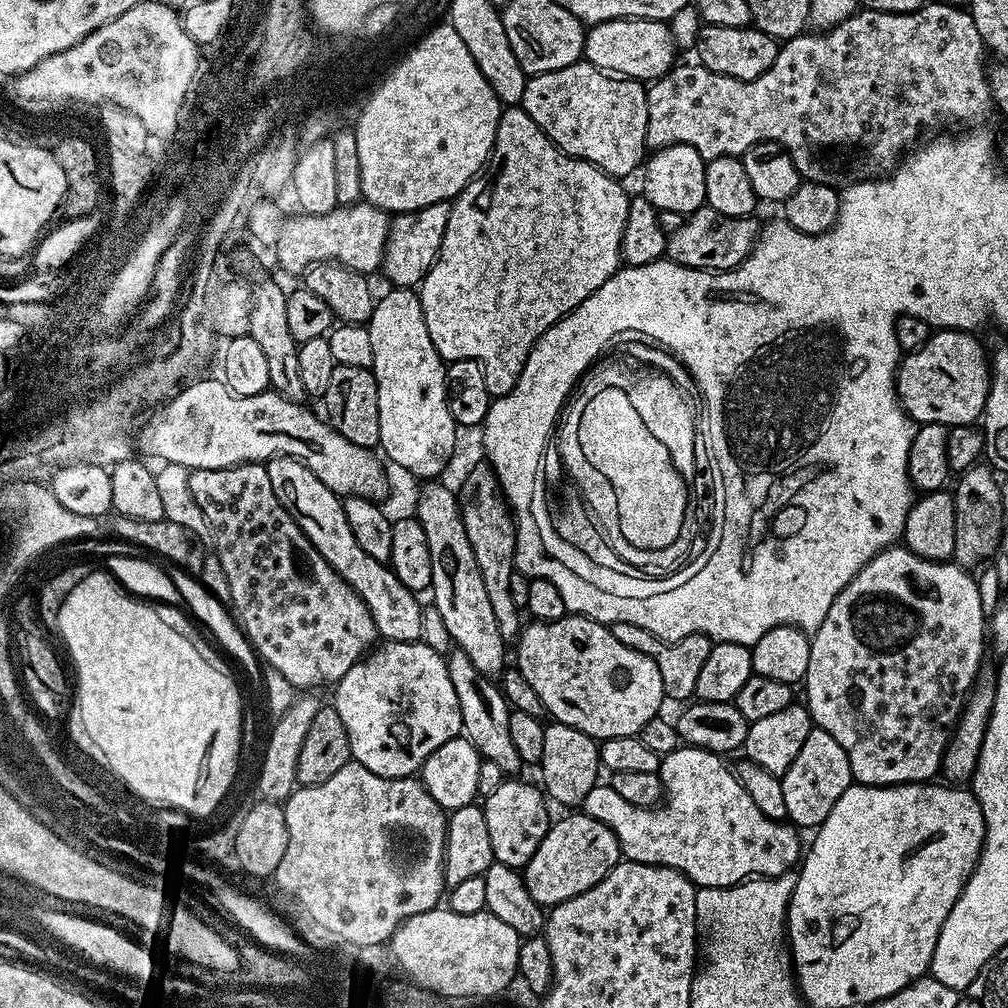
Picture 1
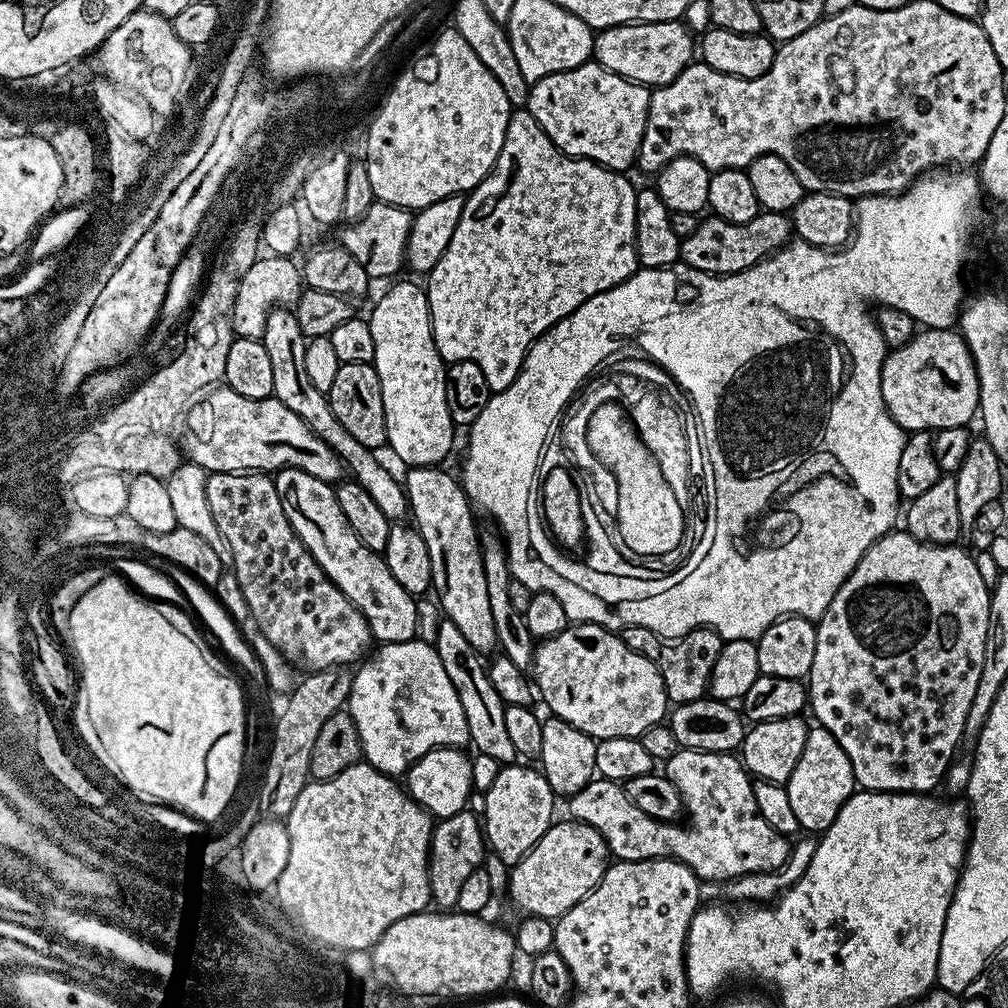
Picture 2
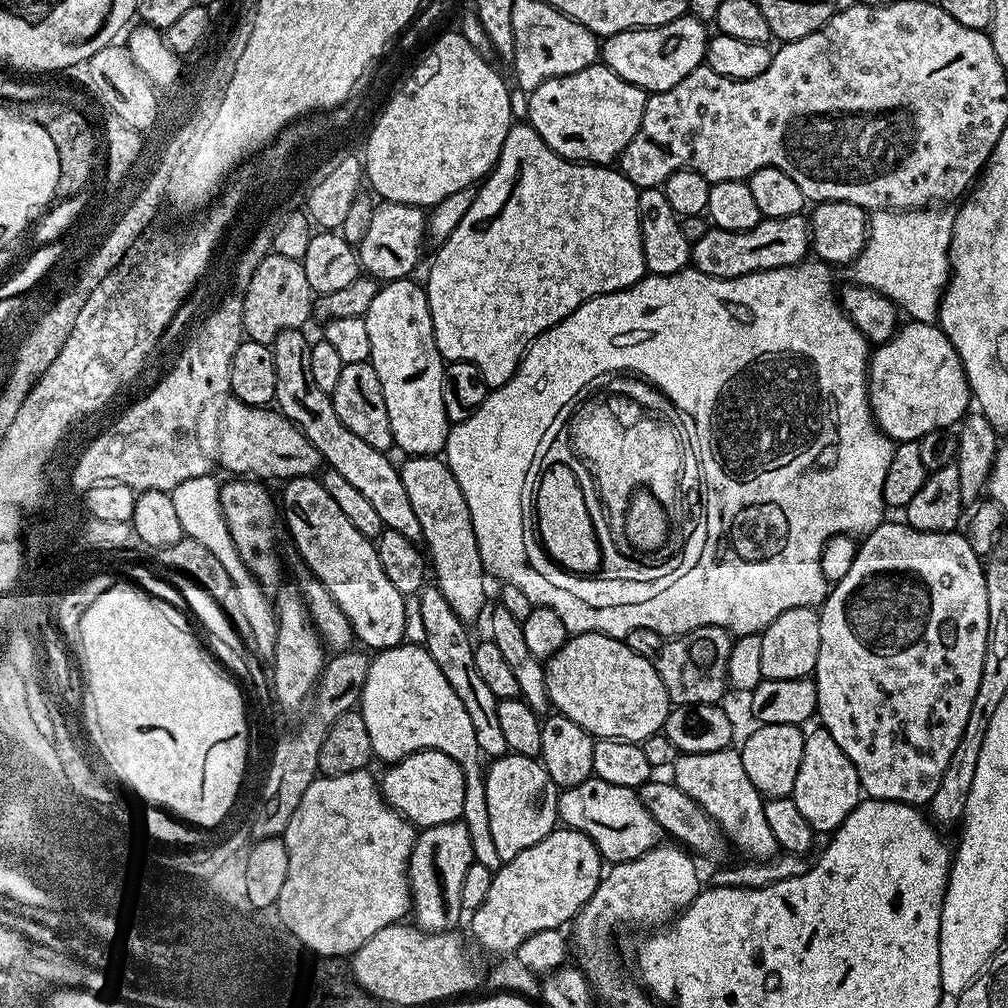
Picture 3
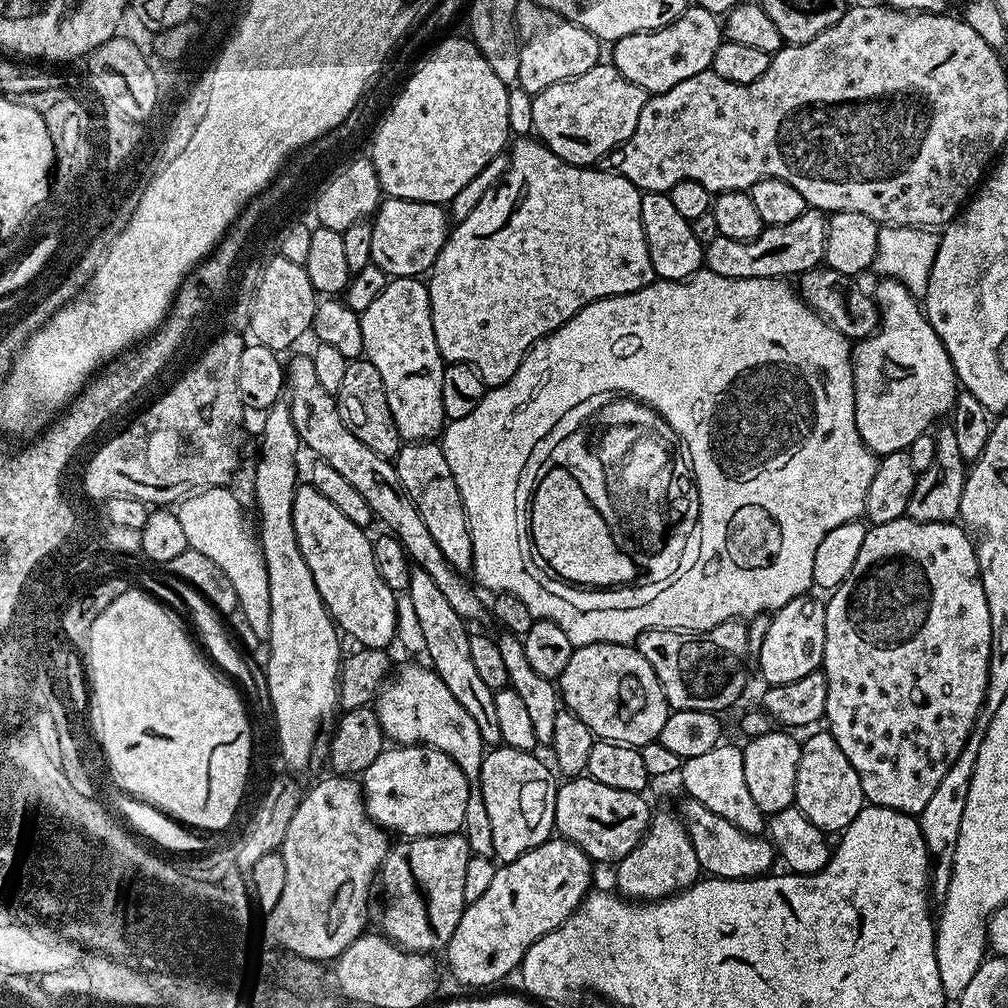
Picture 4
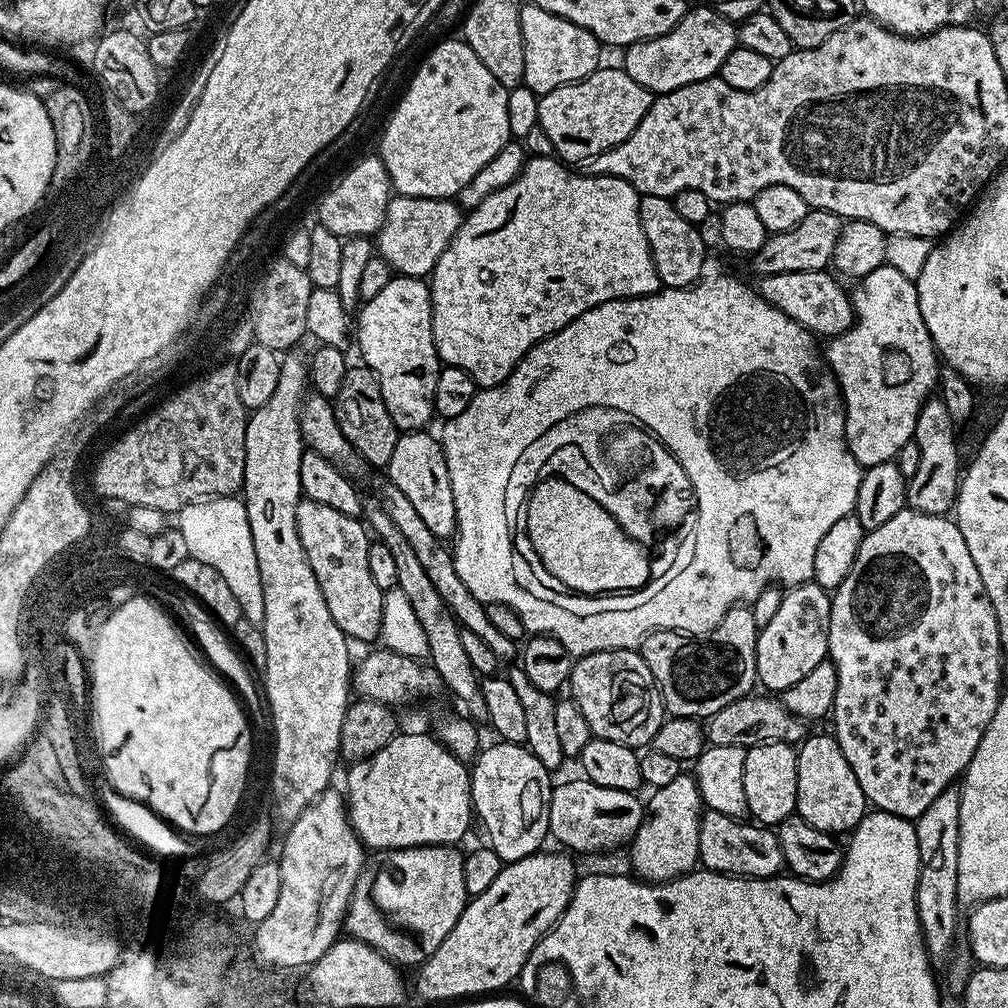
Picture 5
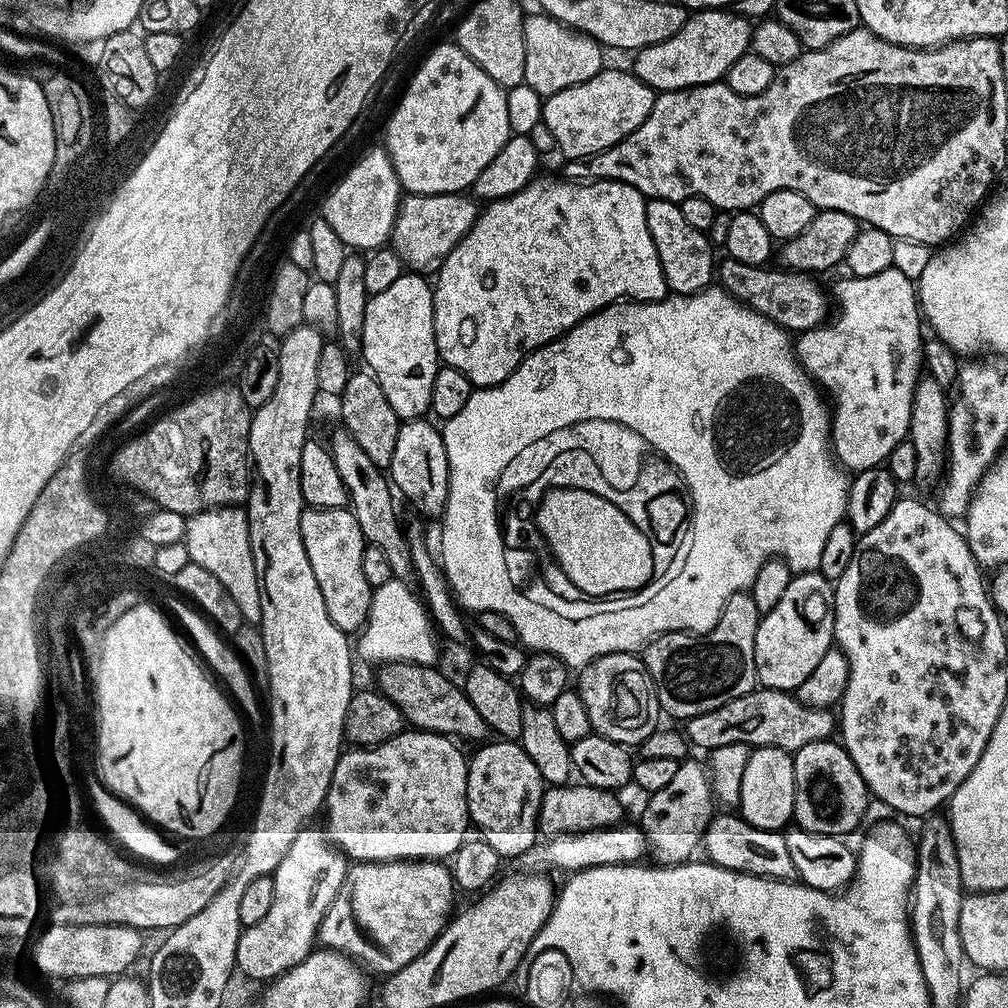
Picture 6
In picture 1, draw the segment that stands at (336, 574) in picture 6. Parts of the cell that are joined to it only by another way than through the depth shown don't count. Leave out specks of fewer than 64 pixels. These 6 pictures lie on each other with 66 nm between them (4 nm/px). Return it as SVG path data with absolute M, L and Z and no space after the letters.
M274 456L267 461L270 486L274 486L274 494L278 502L294 518L294 522L306 534L308 541L326 558L330 566L346 581L352 589L366 602L366 610L370 610L370 618L374 618L377 633L385 641L411 645L421 639L423 630L423 607L417 593L411 592L392 573L388 564L378 562L378 558L370 558L362 546L358 546L354 533L350 531L350 522L346 522L344 501L336 495L326 482L322 482L300 460L289 456Z

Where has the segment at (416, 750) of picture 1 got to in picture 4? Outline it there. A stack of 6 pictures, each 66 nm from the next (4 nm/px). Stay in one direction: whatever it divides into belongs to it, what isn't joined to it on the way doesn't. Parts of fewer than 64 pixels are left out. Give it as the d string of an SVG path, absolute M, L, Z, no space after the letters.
M404 664L400 669L391 673L390 679L380 688L374 700L376 720L380 724L380 731L393 745L422 744L425 748L442 750L462 770L462 774L469 785L476 786L480 783L480 767L484 761L486 745L482 734L478 734L478 726L466 710L462 710L462 702L450 694L446 682L431 667L423 668L420 664Z

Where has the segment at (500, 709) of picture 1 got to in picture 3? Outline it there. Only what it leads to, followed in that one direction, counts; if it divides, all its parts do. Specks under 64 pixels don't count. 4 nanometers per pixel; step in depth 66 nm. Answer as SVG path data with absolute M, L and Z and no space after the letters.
M425 586L418 593L421 600L422 614L419 618L426 626L426 636L422 643L427 648L430 658L438 662L438 670L446 674L446 682L454 686L454 694L462 698L462 706L466 706L466 714L470 714L470 722L474 722L474 734L478 737L478 746L485 757L495 758L509 755L506 737L498 722L498 700L496 695L484 683L474 666L474 640L468 637L469 625L454 614L450 602L435 586Z

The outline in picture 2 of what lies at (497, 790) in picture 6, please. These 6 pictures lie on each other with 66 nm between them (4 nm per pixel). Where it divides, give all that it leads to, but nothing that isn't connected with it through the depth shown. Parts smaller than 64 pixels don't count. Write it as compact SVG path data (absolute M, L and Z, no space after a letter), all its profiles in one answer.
M513 762L499 769L501 772L488 784L488 793L484 796L484 812L482 811L487 847L491 855L509 866L519 862L535 846L538 838L546 834L548 827L554 823L552 811L558 803L558 797L550 782L546 782L543 771L535 767L523 768L520 764L523 763Z

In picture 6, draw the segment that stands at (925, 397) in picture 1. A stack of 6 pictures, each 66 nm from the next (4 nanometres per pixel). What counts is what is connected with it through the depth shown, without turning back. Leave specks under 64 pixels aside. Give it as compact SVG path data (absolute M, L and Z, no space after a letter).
M893 266L882 270L882 274L870 274L870 278L851 274L845 277L830 288L835 311L836 308L840 311L836 320L834 316L818 328L799 333L794 347L800 365L827 393L834 405L830 447L840 467L855 474L881 467L894 446L908 439L914 392L924 368L925 333L920 332L922 313L918 307L917 285L909 276L902 274L902 270Z

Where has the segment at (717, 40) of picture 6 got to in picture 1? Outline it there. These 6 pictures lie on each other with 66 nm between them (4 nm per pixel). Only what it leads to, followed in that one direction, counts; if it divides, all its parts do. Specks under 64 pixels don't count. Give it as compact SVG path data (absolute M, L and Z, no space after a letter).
M607 20L591 25L584 33L583 59L606 73L629 80L651 82L665 76L677 63L676 55L671 27L662 20Z

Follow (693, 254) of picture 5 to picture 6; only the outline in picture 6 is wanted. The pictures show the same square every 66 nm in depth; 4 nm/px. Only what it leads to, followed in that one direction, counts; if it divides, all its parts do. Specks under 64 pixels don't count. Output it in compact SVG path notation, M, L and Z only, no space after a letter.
M649 199L646 203L646 226L650 230L650 238L654 238L654 246L662 262L662 274L666 274L669 293L689 296L701 292L713 283L714 245L705 233L694 230L694 226L686 222L677 201Z

